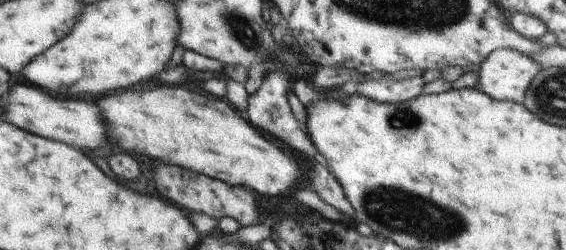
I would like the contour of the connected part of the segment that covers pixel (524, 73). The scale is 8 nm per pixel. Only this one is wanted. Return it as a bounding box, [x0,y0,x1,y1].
[475,50,542,104]

